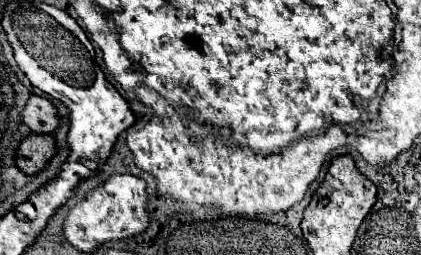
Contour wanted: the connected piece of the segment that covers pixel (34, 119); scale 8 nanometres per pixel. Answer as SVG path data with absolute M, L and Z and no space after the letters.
M38 95L28 97L20 117L34 133L52 133L58 127L54 105Z

